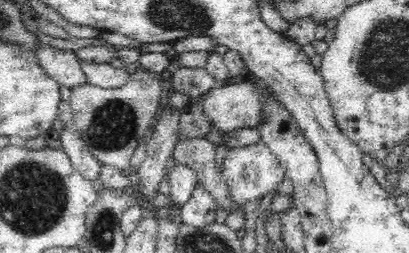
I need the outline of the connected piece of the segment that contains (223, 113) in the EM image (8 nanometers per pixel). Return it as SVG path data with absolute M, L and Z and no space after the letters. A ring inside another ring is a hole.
M251 79L241 82L241 84L213 88L207 93L207 96L203 96L202 98L202 111L213 128L222 133L235 129L256 128L266 115L262 112L262 107L265 106L263 105L265 94L270 94L272 98L276 98L277 100L277 97L273 96L273 92L269 88L263 91L261 87L253 84Z

